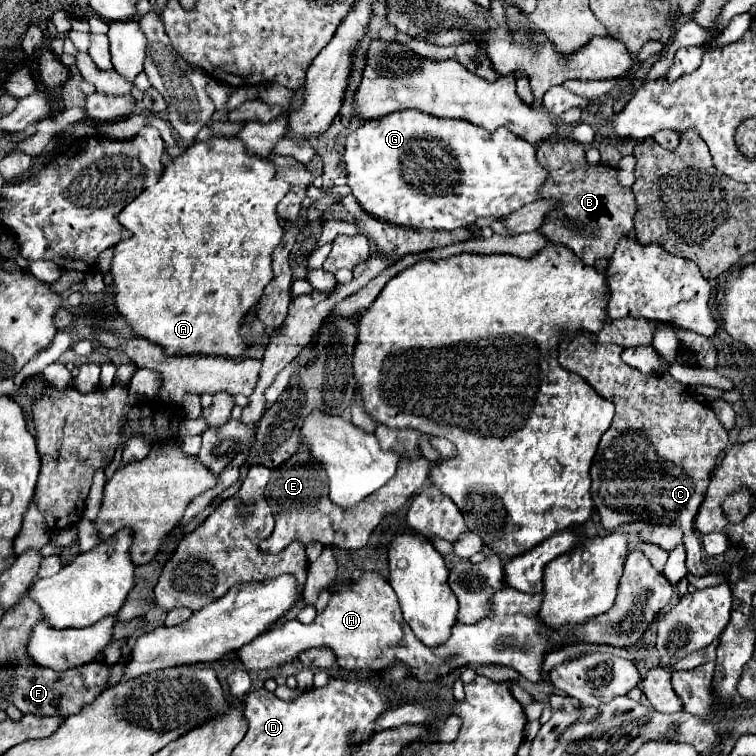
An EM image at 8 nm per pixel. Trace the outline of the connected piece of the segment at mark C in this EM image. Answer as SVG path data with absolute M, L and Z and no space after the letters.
M563 334L559 344L559 364L585 378L601 396L615 404L615 418L603 434L591 466L593 504L607 530L627 522L679 526L685 536L687 570L703 576L707 568L693 520L705 498L717 456L727 446L727 430L713 408L695 400L693 392L673 380L671 374L643 374L627 366L621 354L623 348L619 344L593 344L583 334Z

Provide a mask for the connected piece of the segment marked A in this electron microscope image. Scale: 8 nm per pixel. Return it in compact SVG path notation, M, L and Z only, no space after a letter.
M215 136L213 140L207 142L195 142L189 146L181 156L173 158L165 170L159 182L147 190L143 190L127 208L117 216L119 222L133 234L129 240L121 240L113 246L113 260L111 260L111 274L113 274L113 306L119 316L125 318L125 322L133 328L133 332L141 338L147 338L153 344L159 344L163 354L167 356L229 356L237 358L243 356L245 352L251 350L251 344L243 338L241 330L245 324L245 316L249 310L259 302L265 286L273 278L273 268L271 268L271 254L273 250L281 244L283 238L283 228L279 226L275 206L285 198L289 192L289 184L275 180L275 168L267 158L259 156L249 156L235 138L223 138Z

